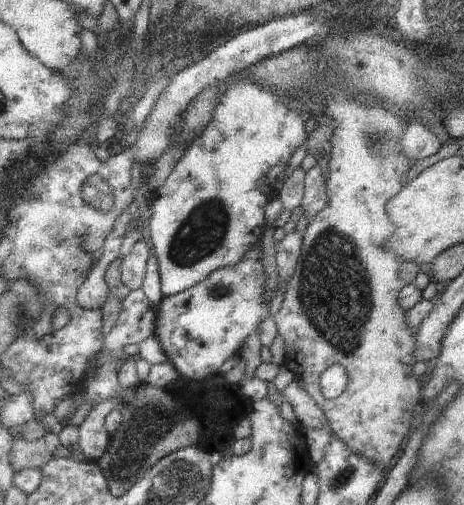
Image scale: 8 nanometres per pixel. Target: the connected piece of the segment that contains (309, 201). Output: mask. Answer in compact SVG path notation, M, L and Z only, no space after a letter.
M315 165L307 171L304 198L301 210L310 219L321 213L329 203L328 179L323 177L323 169Z

